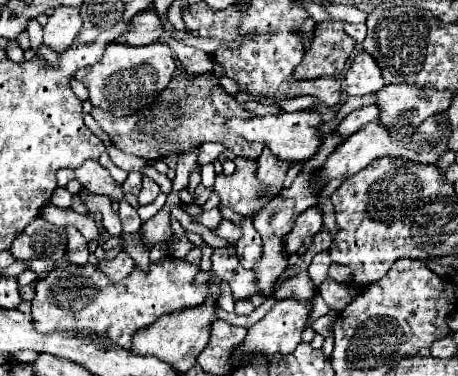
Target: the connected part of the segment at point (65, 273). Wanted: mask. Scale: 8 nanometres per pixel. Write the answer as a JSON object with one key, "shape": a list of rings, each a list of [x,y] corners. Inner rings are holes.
{"shape":[[[165,257],[157,263],[151,263],[149,273],[135,271],[123,283],[111,283],[95,265],[87,263],[83,267],[63,261],[51,273],[39,279],[35,285],[35,297],[31,299],[33,307],[33,327],[35,331],[49,335],[53,331],[87,331],[97,337],[105,337],[111,345],[121,349],[131,347],[131,337],[135,331],[149,327],[163,315],[185,311],[187,307],[197,307],[205,301],[207,287],[195,287],[193,279],[199,273],[199,267],[191,267],[175,257]]]}

